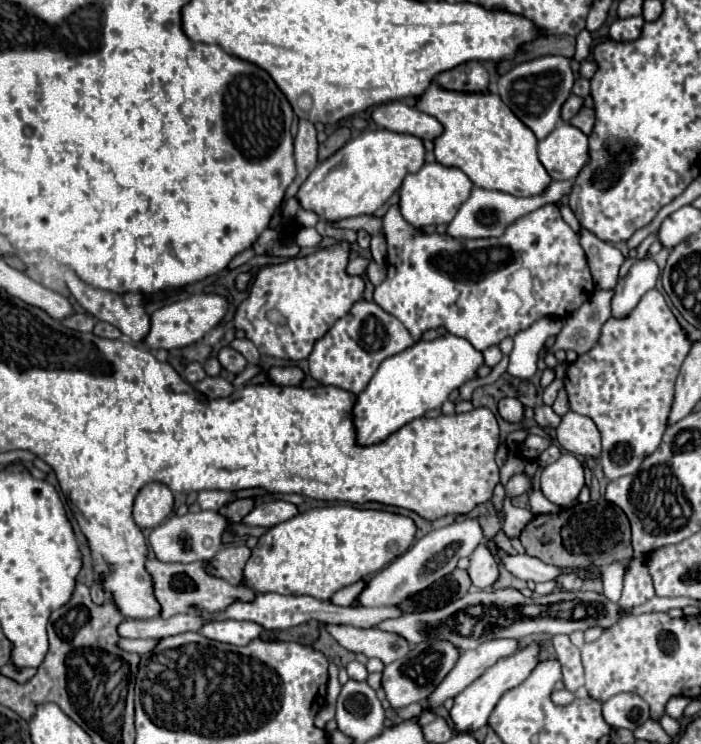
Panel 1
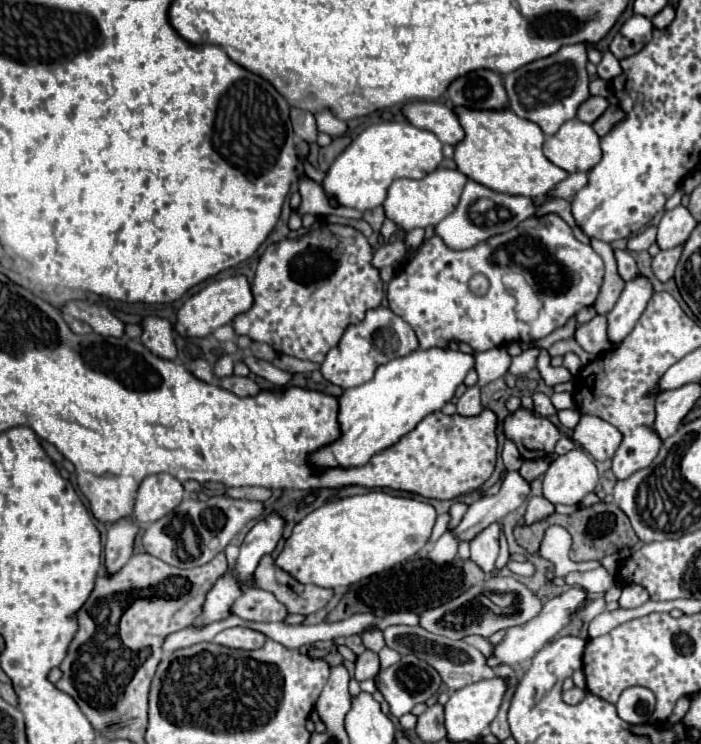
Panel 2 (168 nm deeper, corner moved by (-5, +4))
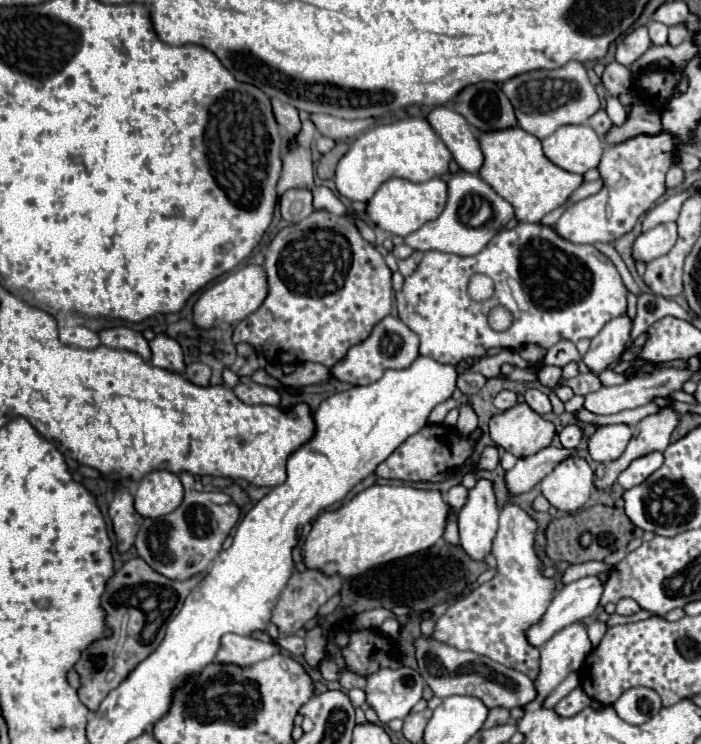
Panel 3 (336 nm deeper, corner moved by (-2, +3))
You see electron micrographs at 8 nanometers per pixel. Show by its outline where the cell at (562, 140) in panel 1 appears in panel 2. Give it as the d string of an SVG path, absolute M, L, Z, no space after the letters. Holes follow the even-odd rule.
M570 119L556 135L546 137L544 155L566 173L588 173L602 157L600 137L592 125Z

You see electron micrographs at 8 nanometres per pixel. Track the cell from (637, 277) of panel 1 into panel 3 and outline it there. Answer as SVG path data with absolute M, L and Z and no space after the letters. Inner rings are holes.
M619 316L603 326L603 330L591 340L583 362L593 374L601 374L607 366L611 366L623 352L631 334L631 320L627 316Z

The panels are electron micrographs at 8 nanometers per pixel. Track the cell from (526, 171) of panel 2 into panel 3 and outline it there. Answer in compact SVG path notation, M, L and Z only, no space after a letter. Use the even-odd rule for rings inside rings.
M519 126L481 134L479 144L485 162L477 174L515 208L517 222L531 222L531 224L541 222L545 214L563 206L571 196L571 192L575 192L583 184L581 174L571 174L555 166L551 160L547 160L541 150L539 138L531 136Z

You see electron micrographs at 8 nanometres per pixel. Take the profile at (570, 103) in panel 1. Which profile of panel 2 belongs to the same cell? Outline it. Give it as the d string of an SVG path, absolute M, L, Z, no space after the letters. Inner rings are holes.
M588 97L588 99L578 107L576 119L584 121L584 123L594 123L594 121L604 113L606 107L608 107L608 101L606 101L604 97Z

